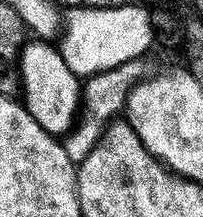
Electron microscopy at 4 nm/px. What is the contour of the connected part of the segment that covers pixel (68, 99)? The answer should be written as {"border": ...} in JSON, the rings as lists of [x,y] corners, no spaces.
{"border":[[[29,41],[21,49],[21,95],[26,109],[45,132],[64,137],[79,118],[82,80],[63,61],[60,50],[49,41]]]}

